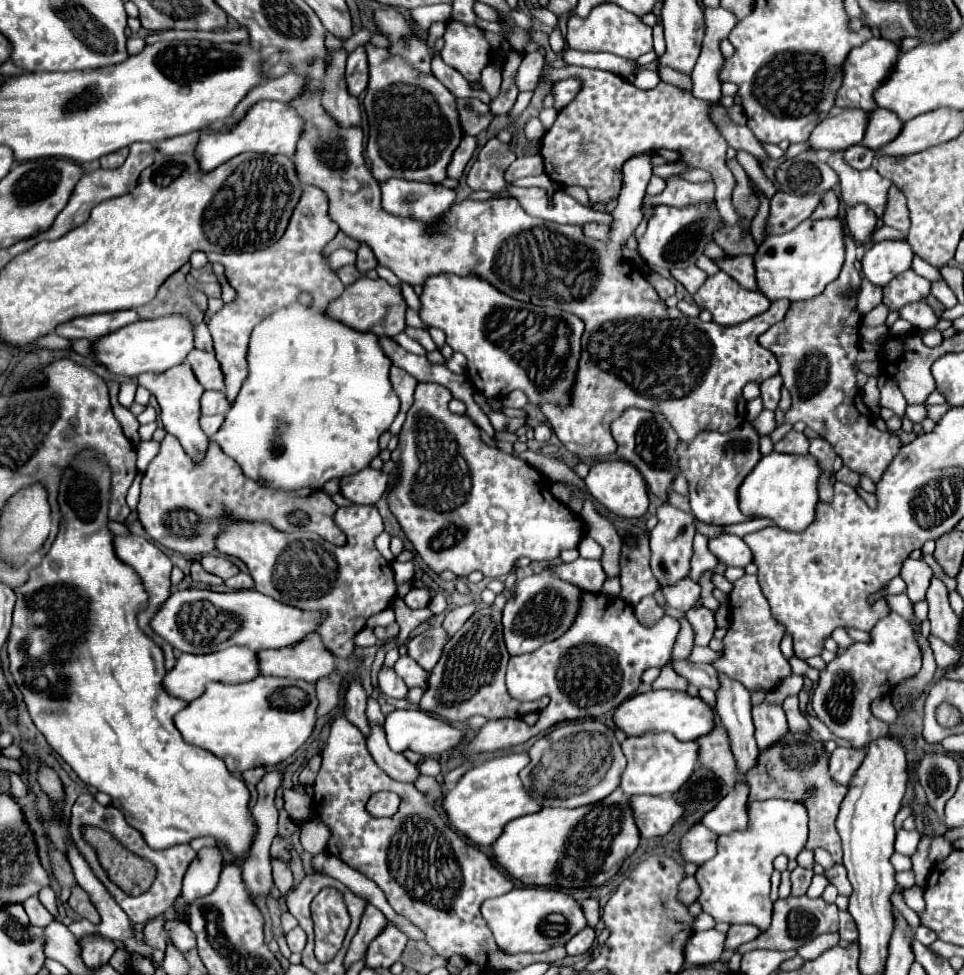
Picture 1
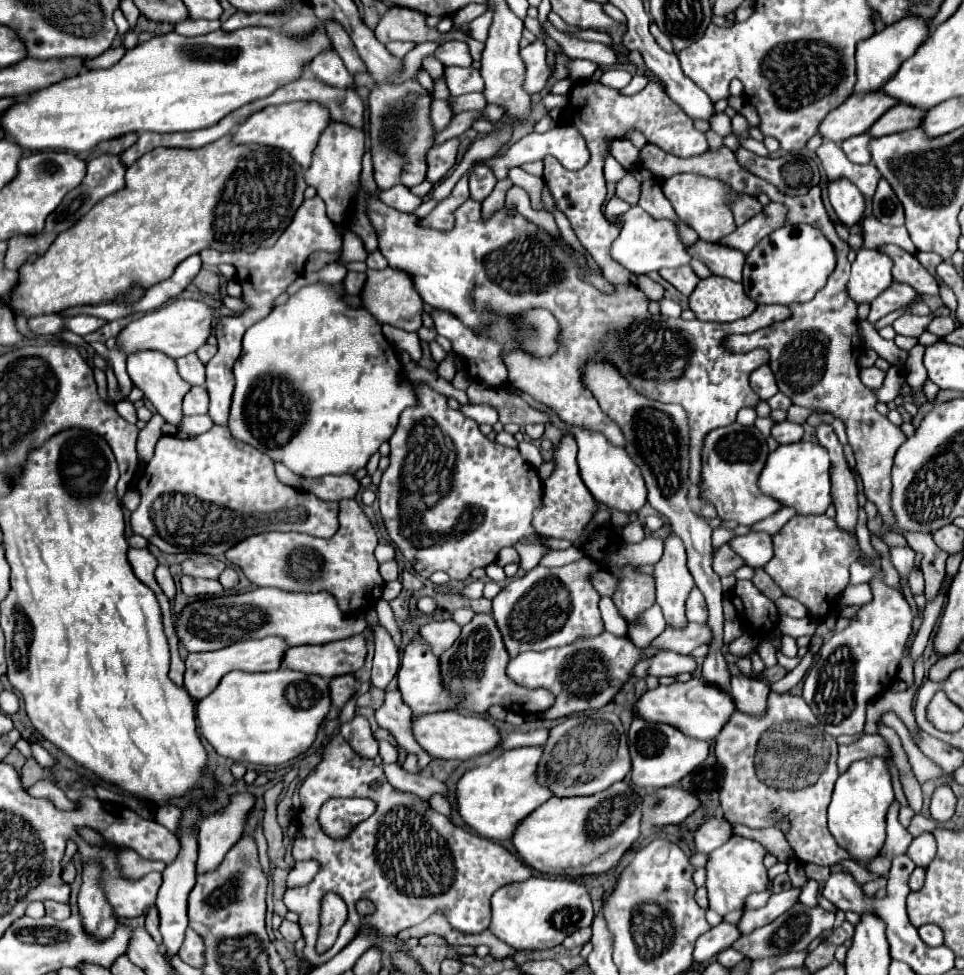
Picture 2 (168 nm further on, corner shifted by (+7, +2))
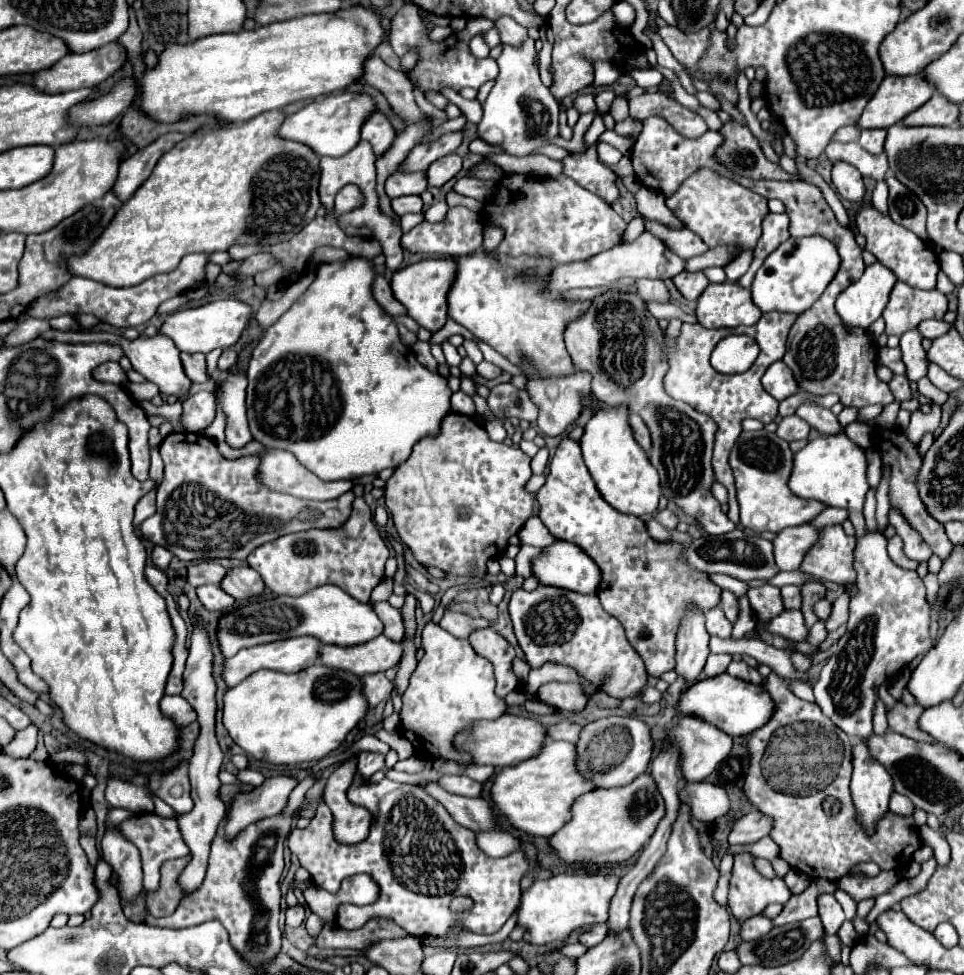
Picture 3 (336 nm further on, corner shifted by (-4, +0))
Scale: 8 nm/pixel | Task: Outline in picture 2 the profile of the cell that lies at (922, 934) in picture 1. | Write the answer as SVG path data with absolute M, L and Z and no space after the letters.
M923 924L923 926L919 926L919 936L929 946L941 946L943 944L943 932L935 924Z

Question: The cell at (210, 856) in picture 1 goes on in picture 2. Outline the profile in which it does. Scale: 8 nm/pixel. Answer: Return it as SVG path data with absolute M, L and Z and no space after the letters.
M237 794L231 798L231 804L217 814L205 818L199 824L197 842L199 842L199 856L197 856L197 876L213 872L229 848L241 838L247 812L253 808L251 794Z

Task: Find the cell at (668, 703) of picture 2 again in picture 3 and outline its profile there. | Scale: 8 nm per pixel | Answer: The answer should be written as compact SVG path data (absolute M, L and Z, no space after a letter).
M724 672L724 674L718 674L716 678L700 680L694 686L690 686L680 696L678 710L682 714L696 716L710 724L716 724L720 730L724 730L730 736L742 736L766 724L766 720L770 718L770 712L774 712L774 700L766 690L766 686L748 684L746 680L738 680Z

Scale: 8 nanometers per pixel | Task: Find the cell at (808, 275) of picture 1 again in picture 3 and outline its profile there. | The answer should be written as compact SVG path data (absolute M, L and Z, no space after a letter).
M822 236L790 238L780 244L756 272L752 282L752 302L766 312L792 312L802 314L808 310L826 290L830 280L836 276L840 266L840 256L836 246Z

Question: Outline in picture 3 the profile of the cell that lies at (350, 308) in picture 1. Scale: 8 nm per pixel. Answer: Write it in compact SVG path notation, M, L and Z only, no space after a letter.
M428 258L420 260L416 264L410 264L392 276L392 290L396 300L400 300L406 308L408 314L426 330L436 332L440 330L446 320L448 320L448 304L446 304L446 294L450 292L454 280L456 280L456 262L452 258Z

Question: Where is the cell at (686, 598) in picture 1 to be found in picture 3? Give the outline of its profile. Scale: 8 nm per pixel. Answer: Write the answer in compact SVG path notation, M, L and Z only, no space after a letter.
M720 606L708 610L708 612L704 614L704 618L706 618L706 630L708 630L710 636L730 638L730 634L732 634L732 626L730 626L730 622L726 620L726 616L724 616L724 612L722 612Z

